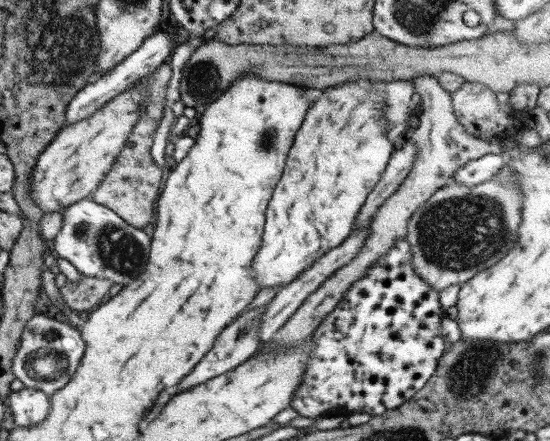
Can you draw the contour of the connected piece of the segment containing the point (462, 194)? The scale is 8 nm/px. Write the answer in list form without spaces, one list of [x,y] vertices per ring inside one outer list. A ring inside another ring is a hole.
[[[496,175],[471,188],[457,183],[439,188],[407,221],[404,238],[410,244],[409,260],[414,273],[439,292],[446,286],[469,280],[478,270],[493,266],[517,241],[521,202],[519,182],[507,185]]]

